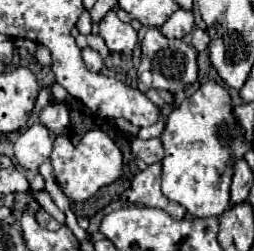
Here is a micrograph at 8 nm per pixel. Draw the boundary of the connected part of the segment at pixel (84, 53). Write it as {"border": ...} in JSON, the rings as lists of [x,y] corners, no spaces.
{"border":[[[87,46],[87,48],[81,50],[81,58],[83,58],[87,70],[91,70],[91,72],[101,72],[101,68],[103,68],[103,58],[99,56],[97,50],[93,50],[93,48]]]}

